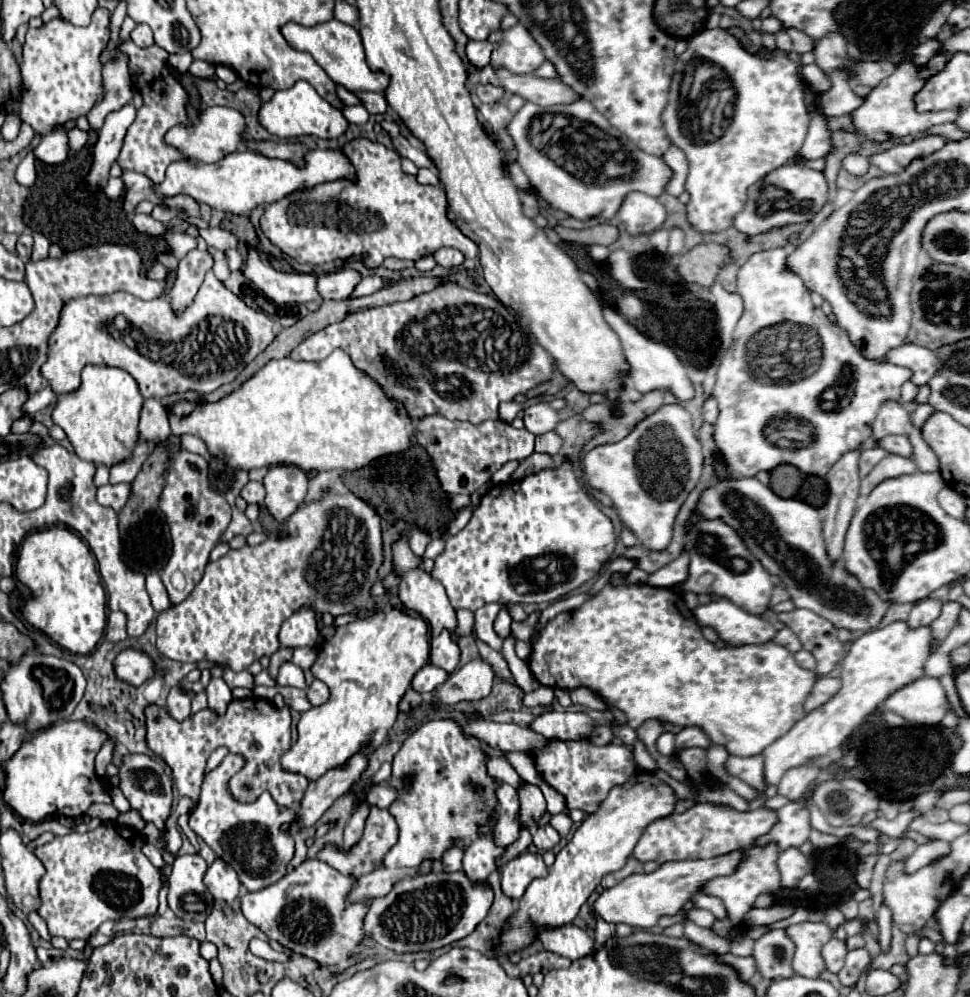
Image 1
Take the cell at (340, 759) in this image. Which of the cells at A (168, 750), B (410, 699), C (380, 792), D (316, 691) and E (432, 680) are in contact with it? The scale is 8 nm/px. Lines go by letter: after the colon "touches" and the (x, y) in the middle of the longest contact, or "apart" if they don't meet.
A: touches (287, 770)
B: touches (401, 698)
C: apart
D: touches (328, 688)
E: touches (414, 674)

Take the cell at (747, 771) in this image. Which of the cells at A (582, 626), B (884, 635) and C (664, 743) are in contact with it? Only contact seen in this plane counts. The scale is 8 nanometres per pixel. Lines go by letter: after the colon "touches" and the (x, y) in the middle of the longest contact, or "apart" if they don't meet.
A: touches (744, 756)
B: touches (763, 771)
C: apart

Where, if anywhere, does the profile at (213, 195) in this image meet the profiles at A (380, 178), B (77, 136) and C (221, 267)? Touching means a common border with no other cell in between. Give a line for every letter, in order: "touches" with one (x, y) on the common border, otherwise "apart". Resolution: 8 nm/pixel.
A: touches (323, 182)
B: apart
C: apart

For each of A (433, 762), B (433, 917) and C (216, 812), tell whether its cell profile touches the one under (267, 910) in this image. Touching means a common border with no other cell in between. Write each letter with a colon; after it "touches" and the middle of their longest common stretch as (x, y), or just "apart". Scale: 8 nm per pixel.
A: touches (352, 890)
B: touches (364, 922)
C: touches (267, 884)

